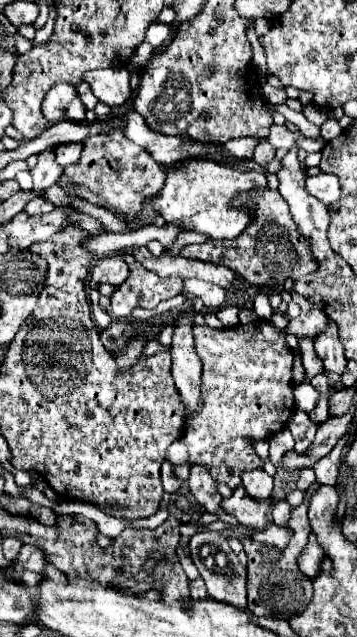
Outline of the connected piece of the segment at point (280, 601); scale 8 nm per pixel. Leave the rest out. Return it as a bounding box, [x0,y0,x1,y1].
[243,482,319,620]

